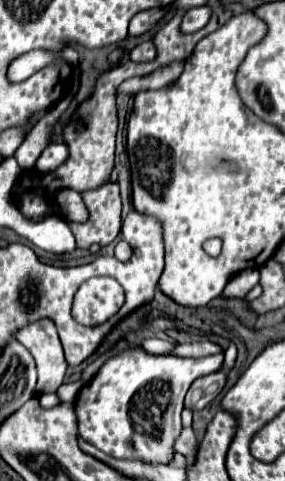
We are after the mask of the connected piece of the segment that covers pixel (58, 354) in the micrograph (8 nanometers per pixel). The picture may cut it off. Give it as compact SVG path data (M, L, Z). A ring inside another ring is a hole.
M42 318L40 322L26 324L16 332L16 340L22 342L34 356L37 392L56 392L63 383L67 363L54 322Z

